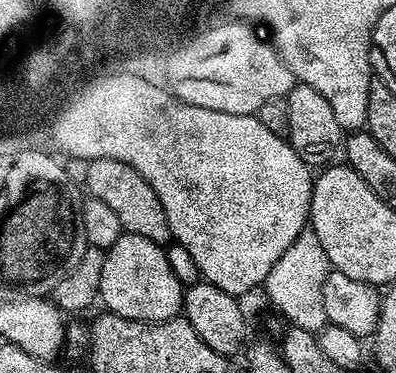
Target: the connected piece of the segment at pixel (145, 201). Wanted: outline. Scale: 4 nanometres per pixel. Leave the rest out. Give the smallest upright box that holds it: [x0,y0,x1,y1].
[86,158,172,246]

